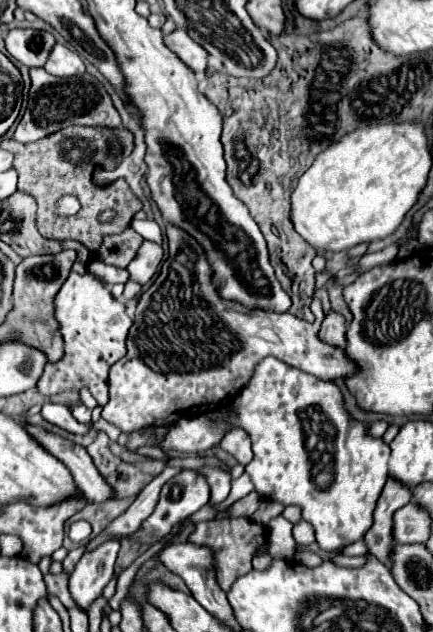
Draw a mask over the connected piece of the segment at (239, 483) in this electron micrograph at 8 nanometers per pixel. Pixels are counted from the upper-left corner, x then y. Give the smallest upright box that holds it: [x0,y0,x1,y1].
[216,473,254,511]

